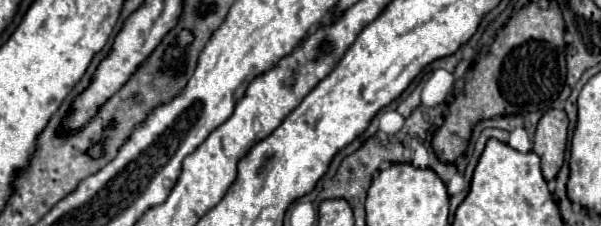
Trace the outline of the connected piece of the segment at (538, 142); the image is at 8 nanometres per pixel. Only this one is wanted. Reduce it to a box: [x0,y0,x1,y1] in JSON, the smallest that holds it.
[533,110,569,180]

